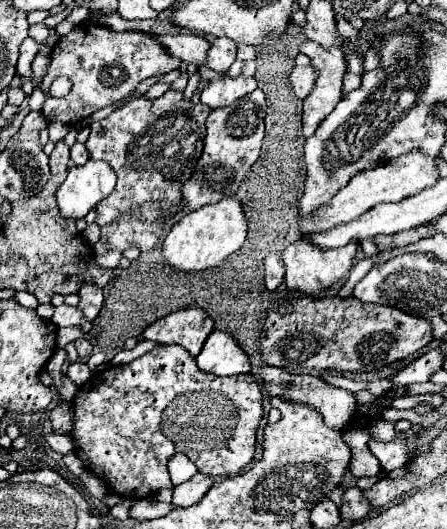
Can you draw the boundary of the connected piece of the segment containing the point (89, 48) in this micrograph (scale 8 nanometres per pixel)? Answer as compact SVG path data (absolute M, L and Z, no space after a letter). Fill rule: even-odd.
M85 20L67 36L61 36L59 44L53 46L51 64L41 80L41 90L47 94L41 112L49 122L59 120L63 124L77 124L93 112L129 96L139 82L177 70L179 64L181 60L175 58L169 48L161 44L159 36L153 36L151 32L115 32L93 24L93 20ZM59 76L67 76L73 82L73 88L65 98L49 96L49 86Z

